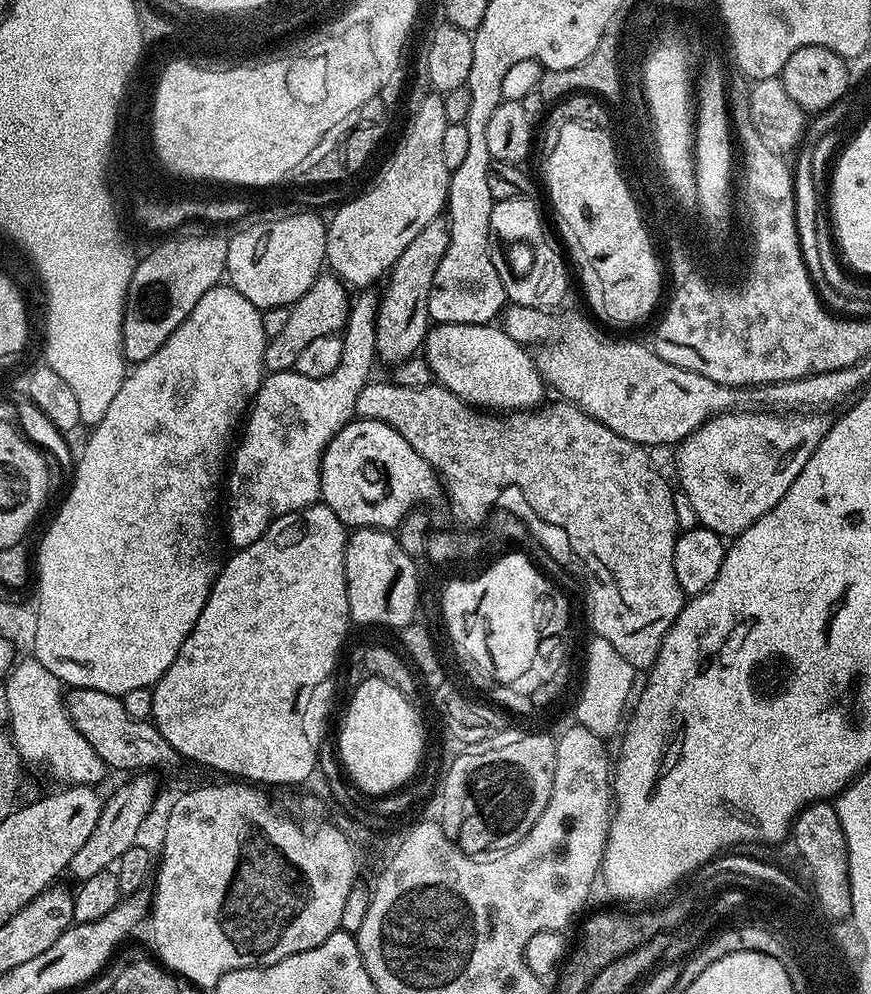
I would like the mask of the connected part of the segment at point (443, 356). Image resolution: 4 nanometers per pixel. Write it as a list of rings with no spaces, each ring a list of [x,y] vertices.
[[[472,323],[436,324],[429,329],[422,352],[437,383],[472,407],[509,412],[530,410],[543,403],[546,385],[533,355],[523,345],[514,342],[503,327]]]

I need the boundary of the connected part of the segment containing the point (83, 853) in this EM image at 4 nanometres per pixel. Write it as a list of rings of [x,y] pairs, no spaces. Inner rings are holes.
[[[144,770],[139,774],[132,774],[121,788],[116,788],[112,792],[112,797],[103,801],[98,826],[94,826],[90,838],[82,845],[82,850],[70,858],[67,871],[72,872],[73,881],[79,882],[86,878],[92,878],[94,874],[111,869],[117,860],[126,854],[137,843],[140,831],[144,828],[144,823],[148,820],[148,815],[152,812],[152,803],[156,800],[156,780],[151,771]]]

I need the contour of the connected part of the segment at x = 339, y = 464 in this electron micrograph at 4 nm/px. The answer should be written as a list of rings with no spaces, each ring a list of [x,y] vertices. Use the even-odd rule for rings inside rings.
[[[353,419],[326,446],[320,463],[320,500],[352,530],[395,530],[408,512],[441,492],[441,481],[426,458],[398,430],[377,420]]]

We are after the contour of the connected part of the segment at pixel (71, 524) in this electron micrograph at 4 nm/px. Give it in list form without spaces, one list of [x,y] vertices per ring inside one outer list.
[[[221,282],[215,288],[206,290],[202,298],[190,310],[186,322],[166,338],[166,342],[150,358],[135,365],[125,375],[118,394],[114,394],[114,402],[110,402],[102,422],[98,422],[89,432],[88,441],[84,444],[84,453],[79,453],[74,464],[76,477],[71,477],[68,497],[60,508],[60,513],[52,520],[48,533],[40,540],[40,553],[34,556],[34,572],[40,575],[40,598],[37,608],[37,634],[31,651],[42,666],[50,670],[61,684],[68,688],[89,688],[102,690],[111,696],[127,697],[127,692],[136,692],[139,688],[151,689],[170,670],[170,662],[178,658],[178,650],[182,650],[182,642],[194,630],[194,622],[198,622],[198,614],[202,614],[202,606],[206,606],[206,598],[216,580],[216,573],[222,567],[221,557],[216,557],[216,544],[212,541],[212,507],[216,504],[216,491],[222,488],[222,473],[226,468],[226,457],[233,447],[232,427],[245,419],[256,391],[263,382],[266,369],[264,367],[264,346],[266,337],[262,330],[261,309],[255,308],[238,290]]]

